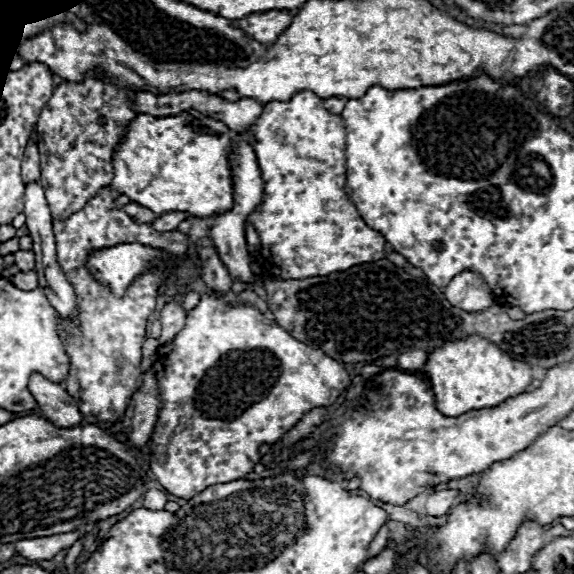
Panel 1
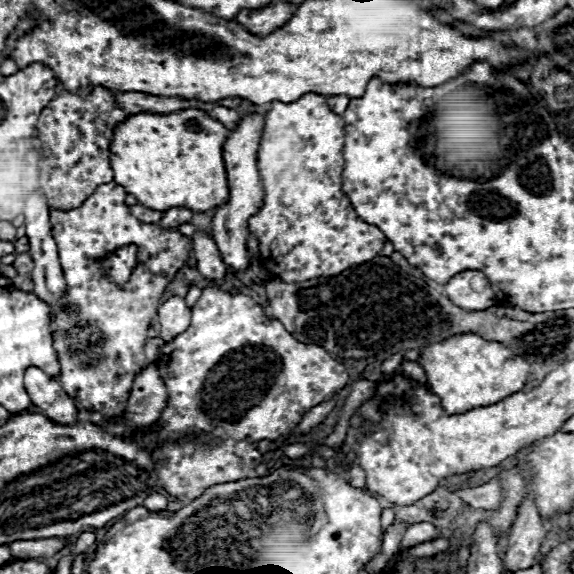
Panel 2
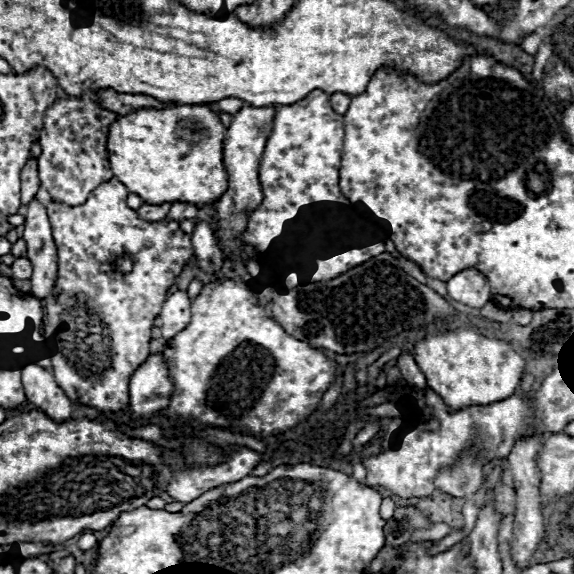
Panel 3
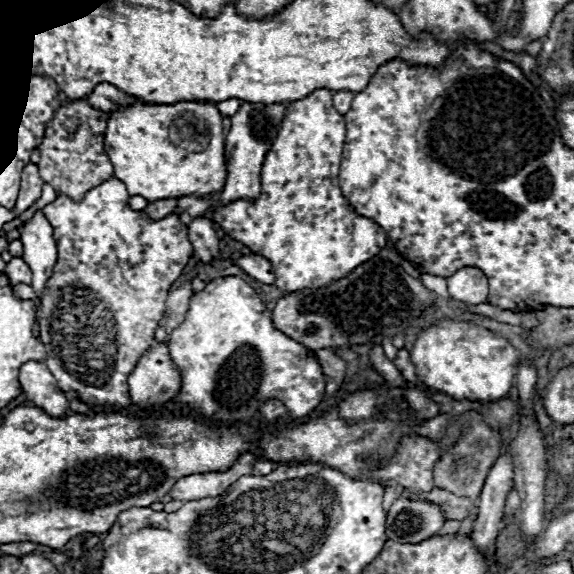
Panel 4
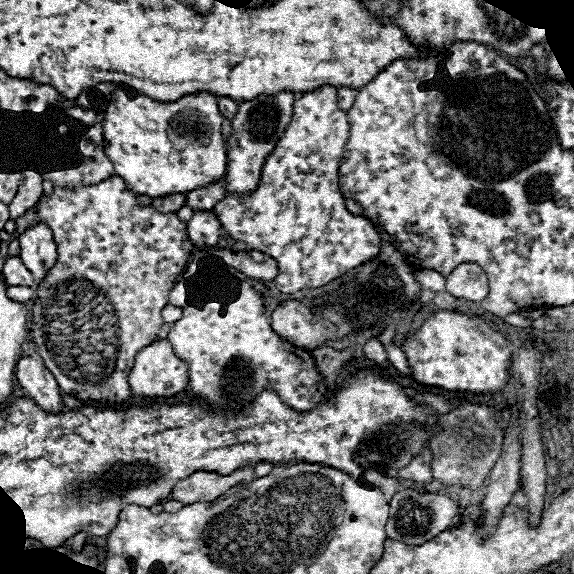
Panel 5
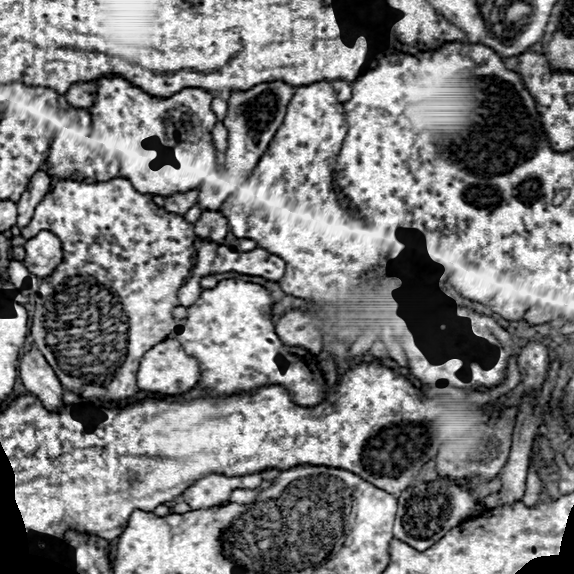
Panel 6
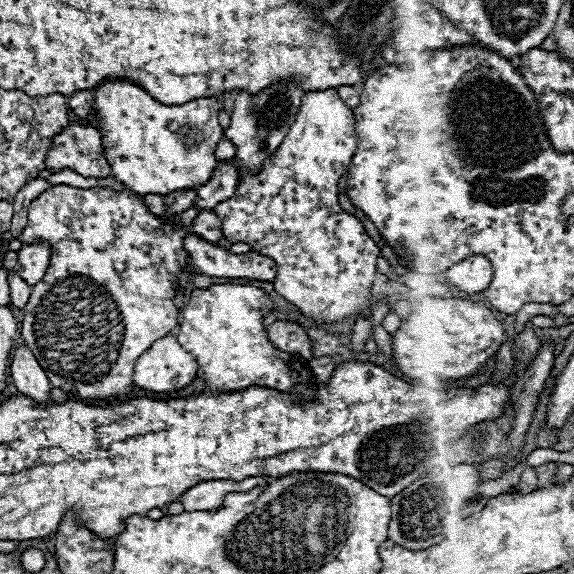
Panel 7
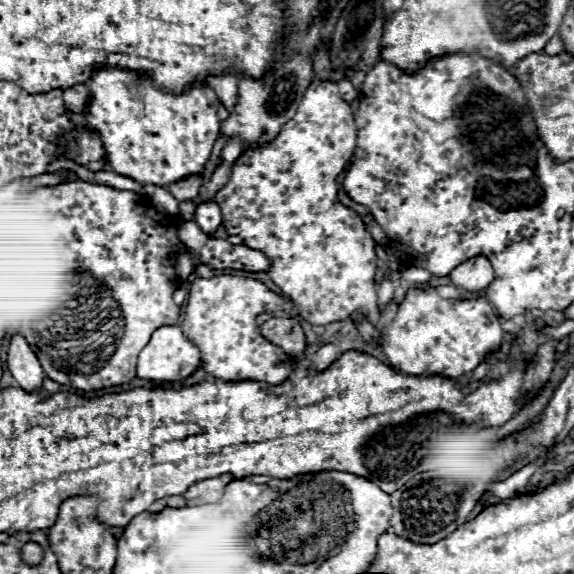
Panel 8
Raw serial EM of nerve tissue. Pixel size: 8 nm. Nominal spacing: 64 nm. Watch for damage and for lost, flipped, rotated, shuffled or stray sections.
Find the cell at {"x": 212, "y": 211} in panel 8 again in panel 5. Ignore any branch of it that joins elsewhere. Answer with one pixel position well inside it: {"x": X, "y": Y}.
{"x": 204, "y": 230}

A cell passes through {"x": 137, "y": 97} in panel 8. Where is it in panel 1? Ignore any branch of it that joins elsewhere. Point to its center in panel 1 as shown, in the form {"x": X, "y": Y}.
{"x": 180, "y": 164}

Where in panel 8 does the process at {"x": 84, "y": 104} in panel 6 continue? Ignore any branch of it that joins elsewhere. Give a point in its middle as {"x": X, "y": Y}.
{"x": 76, "y": 98}

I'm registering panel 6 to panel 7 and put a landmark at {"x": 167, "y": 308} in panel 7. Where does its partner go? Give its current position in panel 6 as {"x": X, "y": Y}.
{"x": 173, "y": 306}

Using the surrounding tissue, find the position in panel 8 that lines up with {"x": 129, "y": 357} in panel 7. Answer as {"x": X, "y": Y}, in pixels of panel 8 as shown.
{"x": 128, "y": 352}

